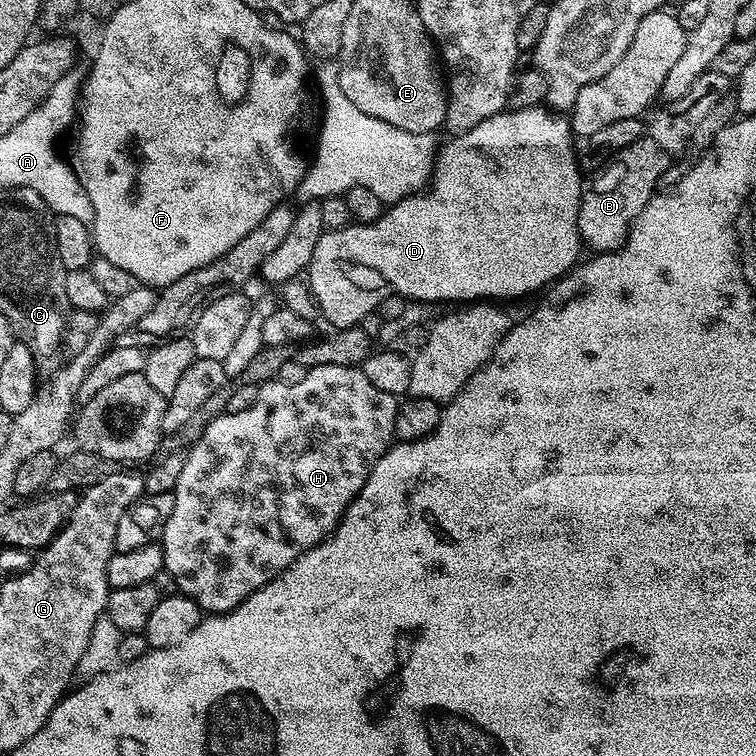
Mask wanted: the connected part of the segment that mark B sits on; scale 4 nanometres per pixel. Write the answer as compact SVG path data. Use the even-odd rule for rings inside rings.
M645 138L634 142L630 146L626 146L620 152L613 152L599 168L596 169L592 180L587 181L586 187L580 194L580 205L578 206L578 230L580 231L580 239L585 245L588 244L593 249L593 253L614 252L619 249L624 240L628 236L630 226L634 222L634 218L638 218L638 214L642 214L642 210L646 206L646 202L650 202L653 196L657 195L658 187L664 175L665 168L670 163L669 153L662 151L650 138Z

